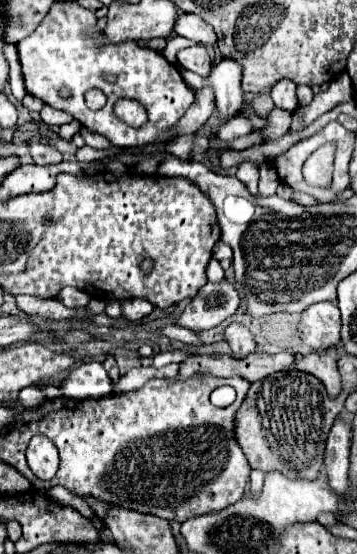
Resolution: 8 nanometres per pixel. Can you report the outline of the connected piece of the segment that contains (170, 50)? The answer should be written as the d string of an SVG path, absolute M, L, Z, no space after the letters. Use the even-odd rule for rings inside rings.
M173 36L167 40L166 47L162 51L162 54L169 62L175 64L177 62L177 52L183 48L190 47L195 44L196 43L194 41L183 38L182 36Z

